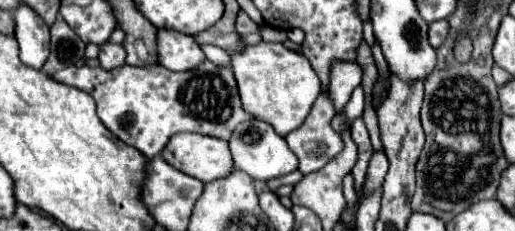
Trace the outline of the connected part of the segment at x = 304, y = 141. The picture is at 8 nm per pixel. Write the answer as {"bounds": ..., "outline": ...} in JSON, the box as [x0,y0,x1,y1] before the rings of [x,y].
{"bounds":[288,90,344,174],"outline":[[[322,90],[304,124],[288,134],[288,146],[298,156],[302,174],[316,172],[344,150],[342,136],[330,126],[336,110],[328,90]]]}

